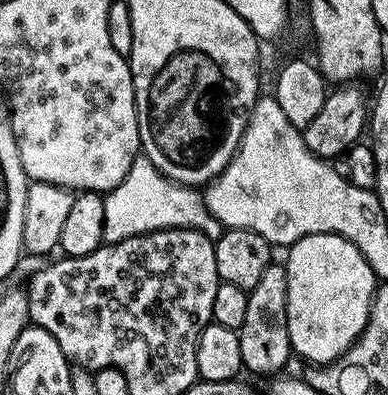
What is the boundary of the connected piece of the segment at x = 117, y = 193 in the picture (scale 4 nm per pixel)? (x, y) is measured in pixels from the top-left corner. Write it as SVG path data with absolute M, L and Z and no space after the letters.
M146 157L133 161L129 173L125 173L125 181L106 192L103 204L103 237L108 244L125 241L134 235L144 235L150 231L164 231L170 227L190 227L192 231L201 231L214 241L225 230L217 217L207 211L202 194L194 186L176 183L174 179L162 175L157 165L153 165L153 161Z

